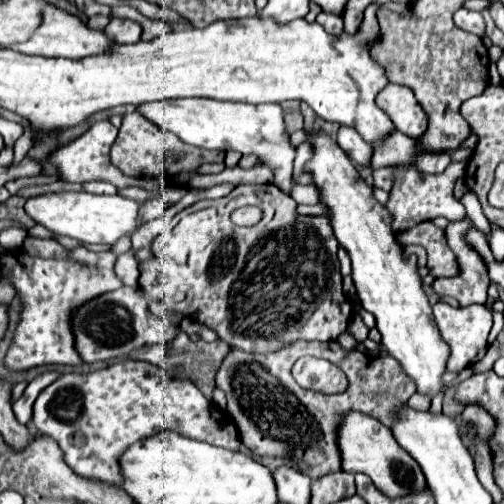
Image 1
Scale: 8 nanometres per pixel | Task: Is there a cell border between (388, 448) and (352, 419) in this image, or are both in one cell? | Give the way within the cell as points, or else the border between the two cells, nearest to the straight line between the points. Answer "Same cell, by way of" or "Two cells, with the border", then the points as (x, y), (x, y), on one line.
Same cell, by way of (377, 451)

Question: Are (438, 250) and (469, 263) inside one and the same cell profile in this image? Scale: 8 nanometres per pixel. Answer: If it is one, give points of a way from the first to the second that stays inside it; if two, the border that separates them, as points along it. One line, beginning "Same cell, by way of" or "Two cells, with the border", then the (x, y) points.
Two cells, with the border (435, 278), (451, 277), (458, 274), (456, 258), (453, 252), (451, 252), (449, 245), (447, 244), (444, 229)

